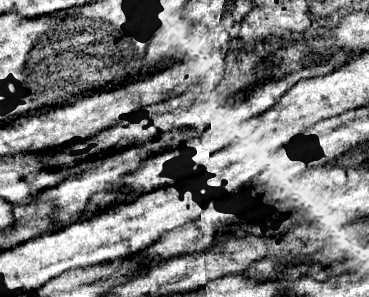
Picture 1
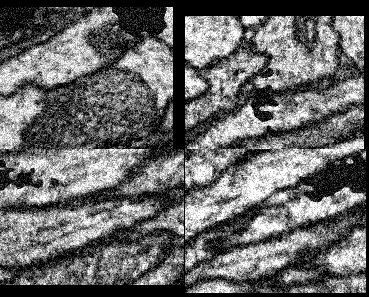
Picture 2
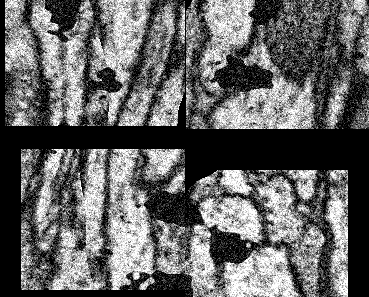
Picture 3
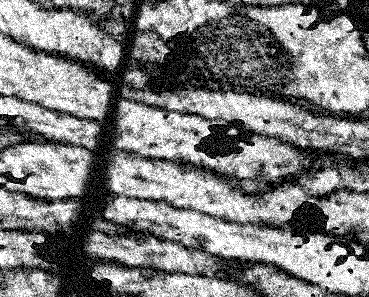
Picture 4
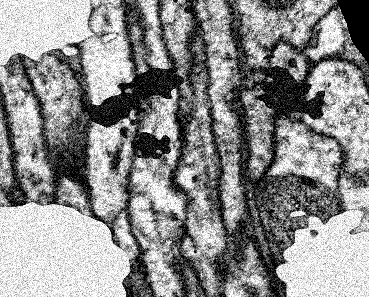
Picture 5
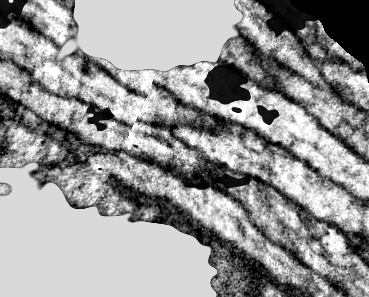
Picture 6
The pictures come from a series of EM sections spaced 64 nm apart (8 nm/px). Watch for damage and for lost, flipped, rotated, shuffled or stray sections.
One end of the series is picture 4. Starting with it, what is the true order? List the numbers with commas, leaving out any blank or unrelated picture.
4, 1, 6, 3, 5, 2

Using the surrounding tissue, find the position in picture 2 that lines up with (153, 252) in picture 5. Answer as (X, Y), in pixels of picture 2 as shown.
(150, 229)

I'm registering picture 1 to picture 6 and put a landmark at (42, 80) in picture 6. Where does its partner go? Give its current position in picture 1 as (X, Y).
(317, 79)

